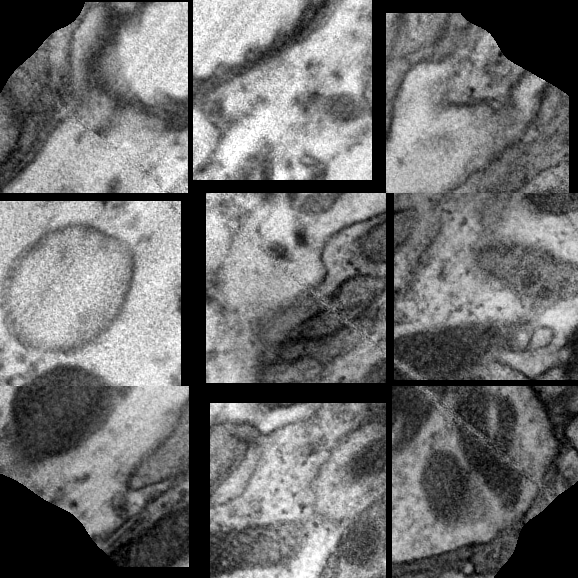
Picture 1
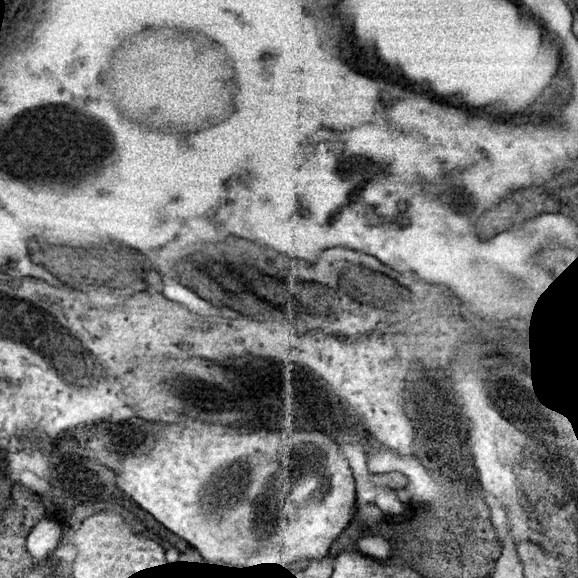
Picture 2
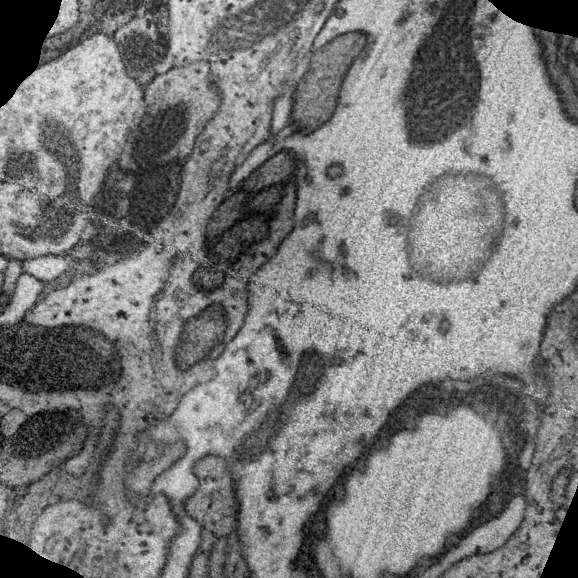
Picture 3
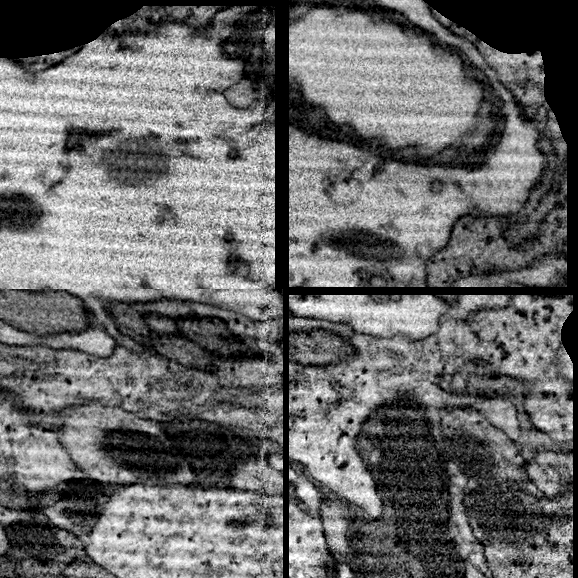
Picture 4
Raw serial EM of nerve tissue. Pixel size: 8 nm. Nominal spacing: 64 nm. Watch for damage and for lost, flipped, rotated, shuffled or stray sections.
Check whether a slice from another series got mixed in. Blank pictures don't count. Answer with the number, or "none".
none

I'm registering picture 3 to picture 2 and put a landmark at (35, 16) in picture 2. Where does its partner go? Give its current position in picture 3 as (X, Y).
(564, 121)

